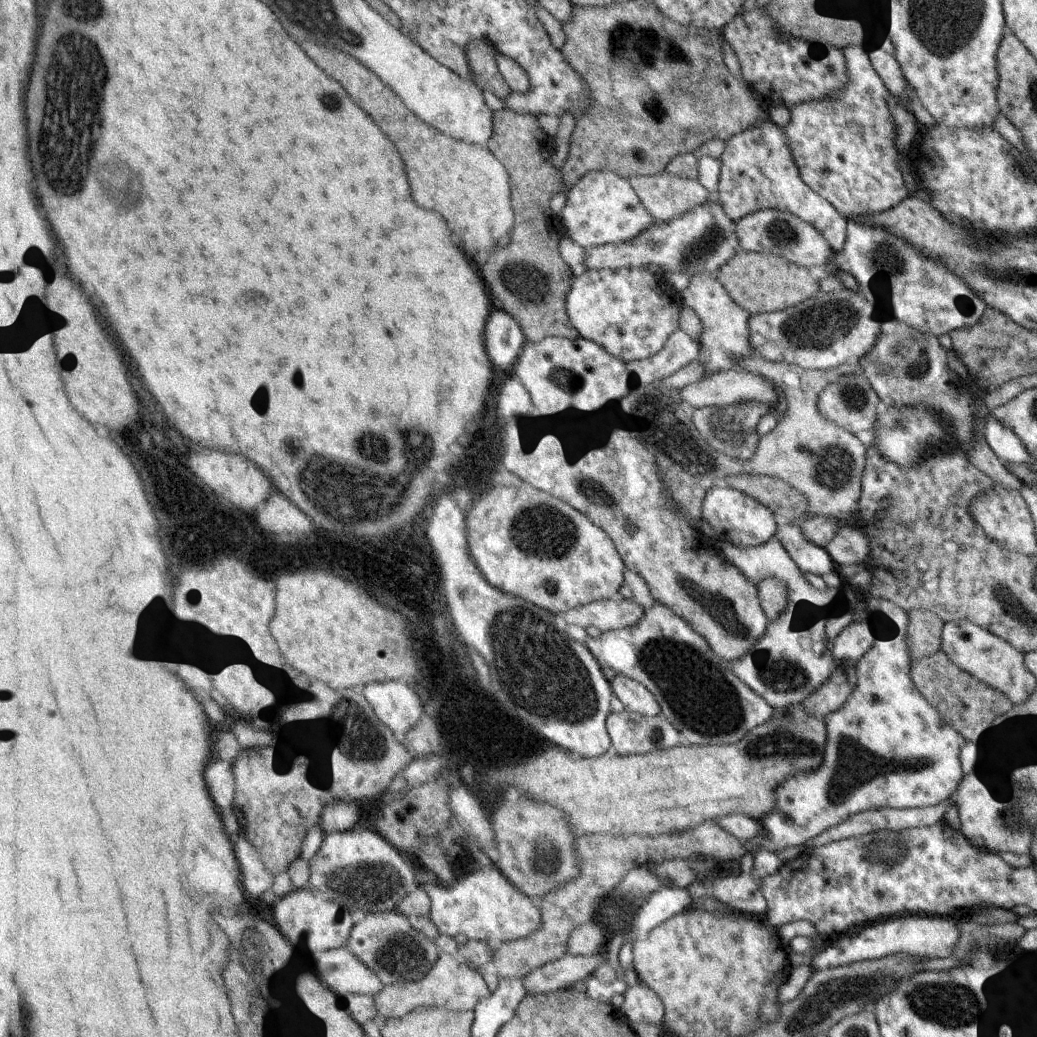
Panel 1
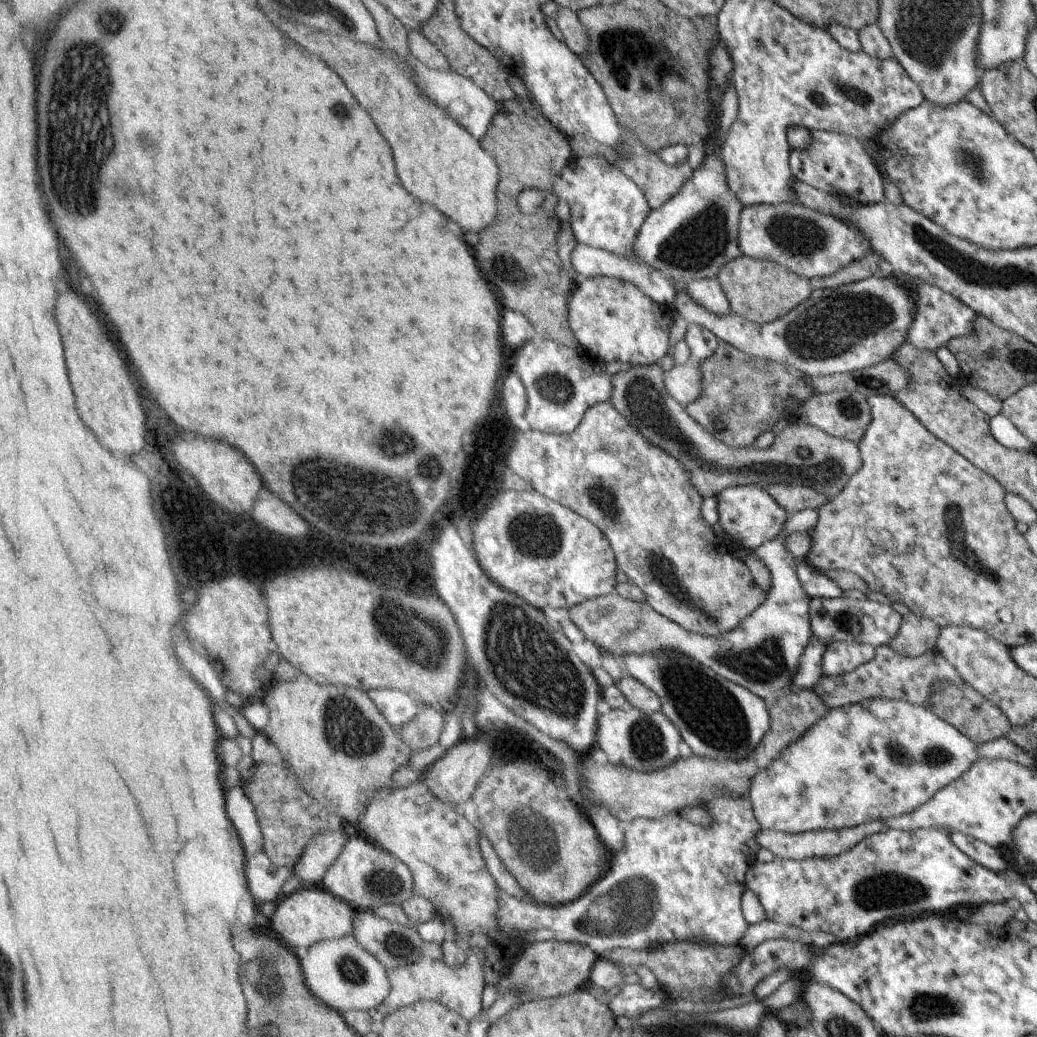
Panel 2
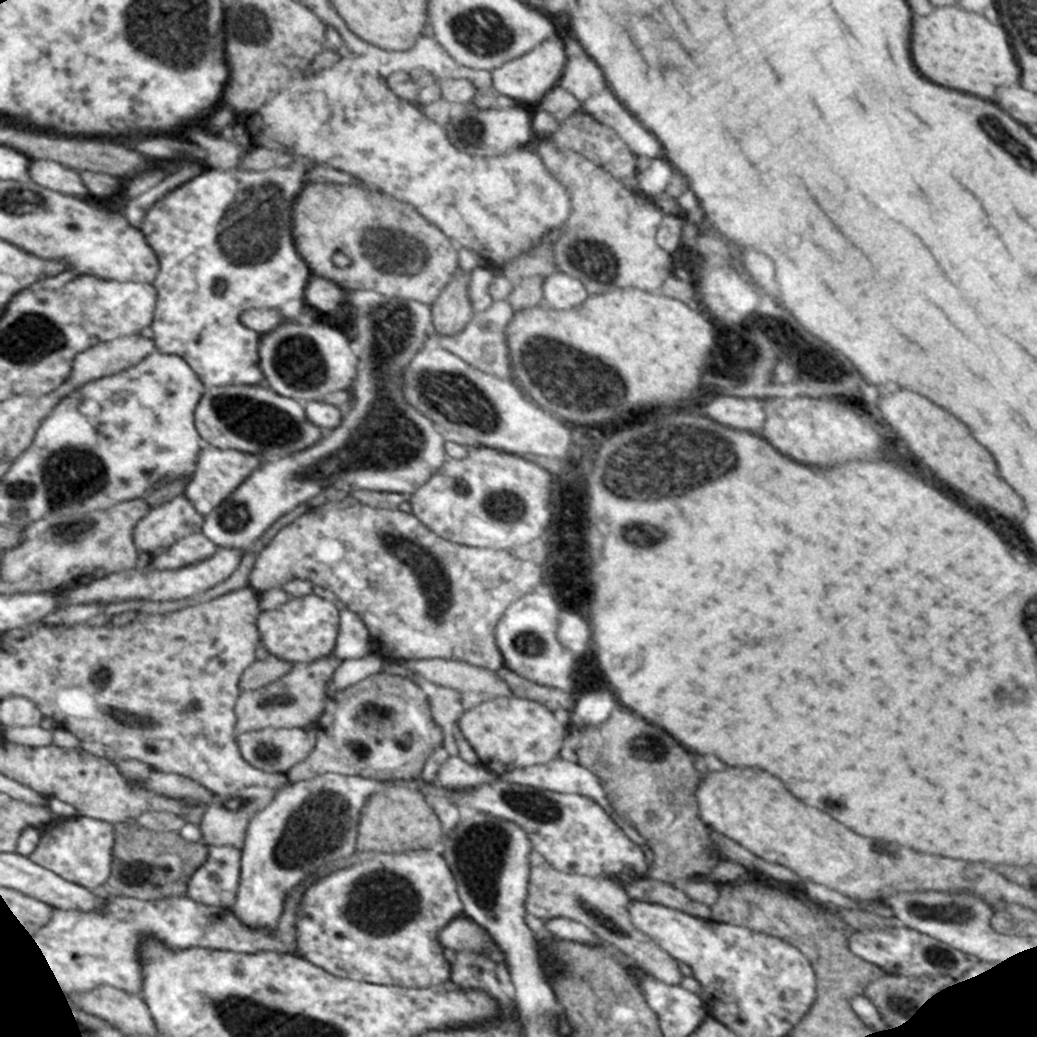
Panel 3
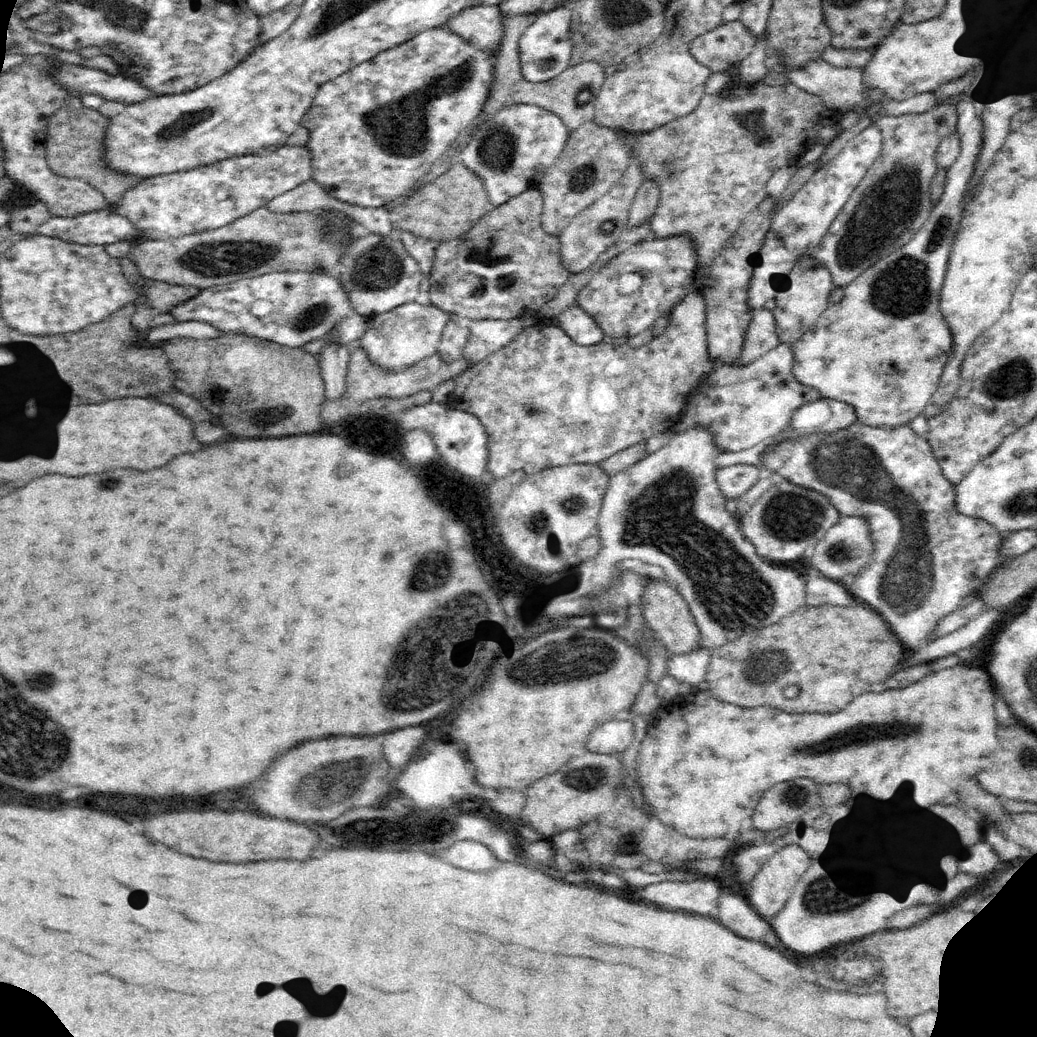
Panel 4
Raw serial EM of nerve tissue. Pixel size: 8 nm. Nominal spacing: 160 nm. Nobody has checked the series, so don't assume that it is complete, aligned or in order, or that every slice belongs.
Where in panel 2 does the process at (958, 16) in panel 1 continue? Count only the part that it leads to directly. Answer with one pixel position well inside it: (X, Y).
(931, 19)

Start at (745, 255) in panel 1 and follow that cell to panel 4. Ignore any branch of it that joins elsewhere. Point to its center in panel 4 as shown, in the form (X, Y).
(450, 206)

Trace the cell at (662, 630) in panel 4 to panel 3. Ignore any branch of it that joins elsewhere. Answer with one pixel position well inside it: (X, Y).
(450, 311)

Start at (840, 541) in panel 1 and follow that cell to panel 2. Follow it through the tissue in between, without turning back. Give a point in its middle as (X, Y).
(762, 654)

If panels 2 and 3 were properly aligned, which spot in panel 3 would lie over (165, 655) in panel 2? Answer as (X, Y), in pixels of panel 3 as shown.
(777, 241)

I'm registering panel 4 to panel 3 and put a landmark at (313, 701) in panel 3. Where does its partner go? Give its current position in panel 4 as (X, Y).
(573, 249)

